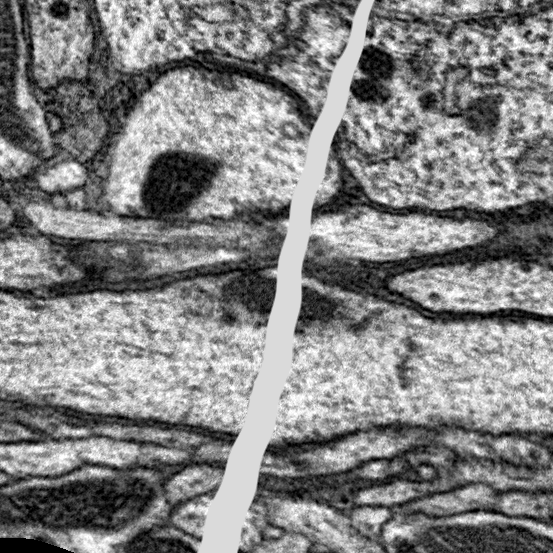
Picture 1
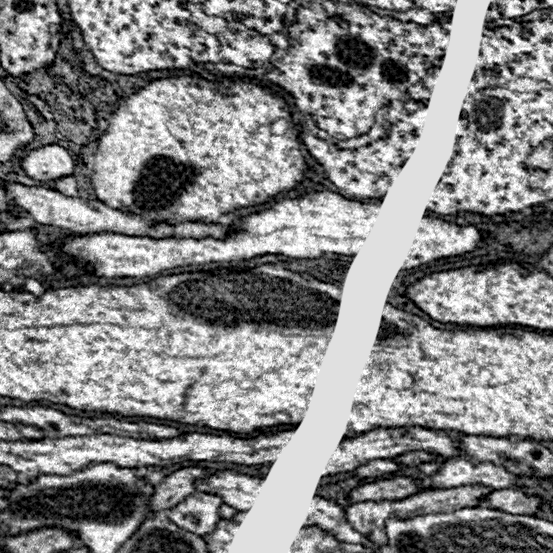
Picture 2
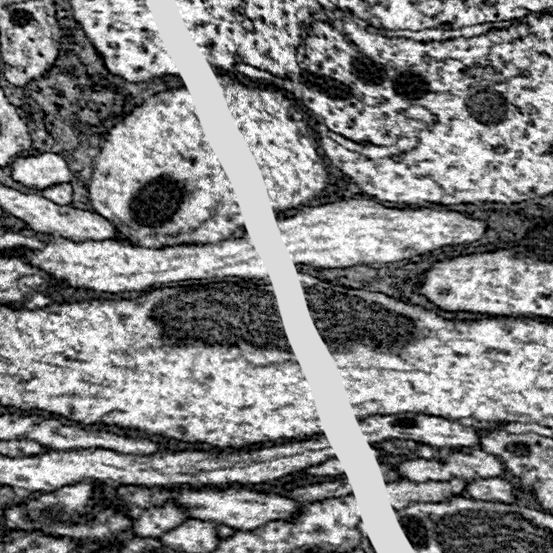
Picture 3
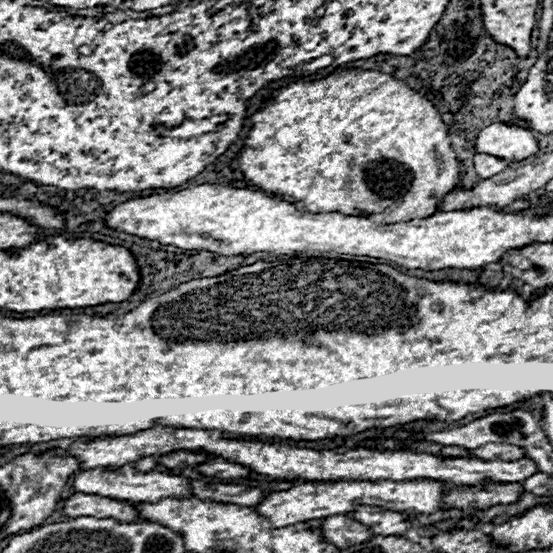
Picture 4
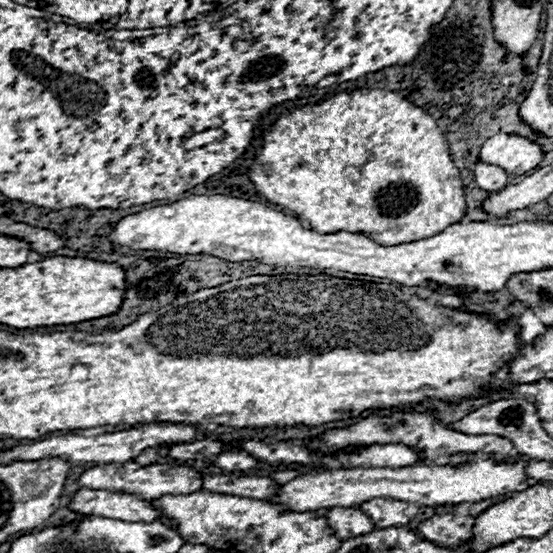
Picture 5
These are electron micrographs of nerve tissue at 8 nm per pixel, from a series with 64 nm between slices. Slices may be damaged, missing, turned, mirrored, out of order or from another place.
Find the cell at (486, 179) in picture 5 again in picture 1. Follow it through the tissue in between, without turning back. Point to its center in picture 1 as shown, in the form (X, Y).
(77, 200)

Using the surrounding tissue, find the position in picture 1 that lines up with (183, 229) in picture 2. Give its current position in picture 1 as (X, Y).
(196, 231)

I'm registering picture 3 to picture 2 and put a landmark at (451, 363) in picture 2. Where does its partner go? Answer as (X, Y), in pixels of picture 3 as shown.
(459, 353)

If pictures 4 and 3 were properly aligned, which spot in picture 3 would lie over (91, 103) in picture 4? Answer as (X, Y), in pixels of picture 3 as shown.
(474, 120)

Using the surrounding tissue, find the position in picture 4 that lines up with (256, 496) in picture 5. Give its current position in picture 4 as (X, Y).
(256, 504)

